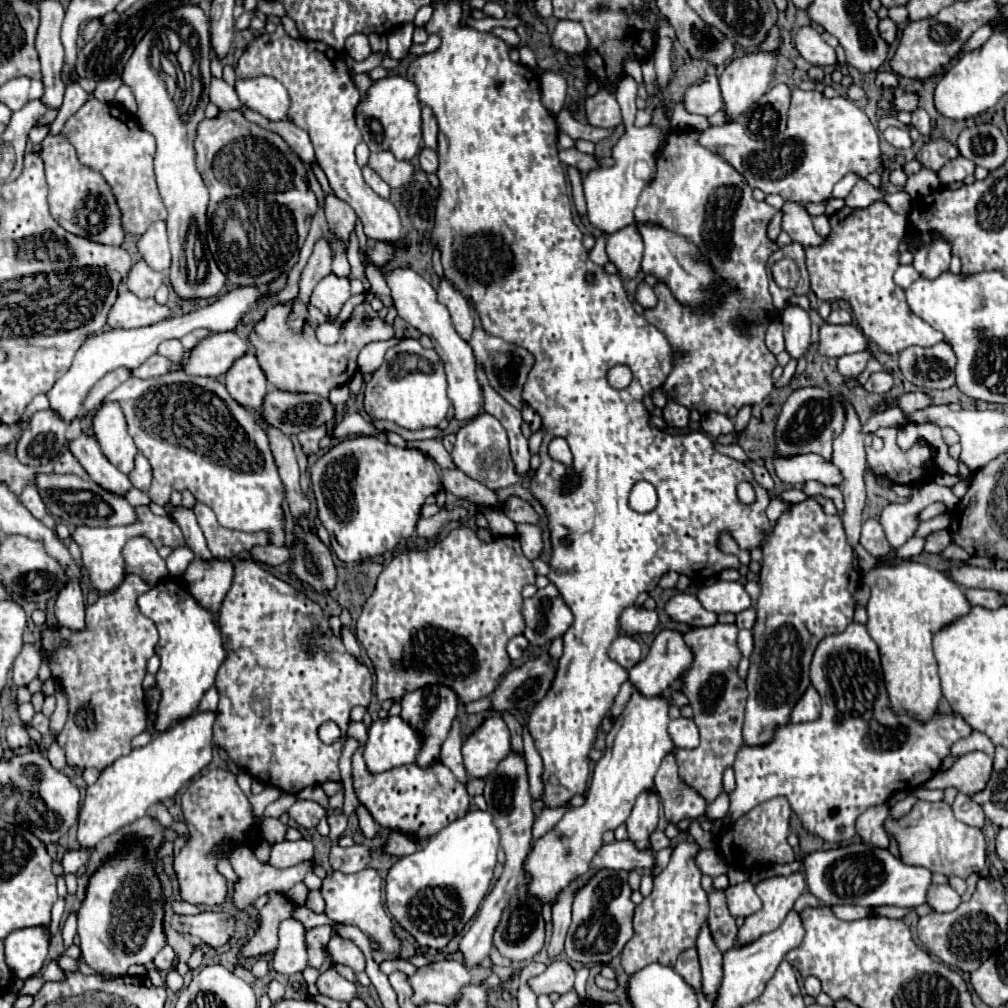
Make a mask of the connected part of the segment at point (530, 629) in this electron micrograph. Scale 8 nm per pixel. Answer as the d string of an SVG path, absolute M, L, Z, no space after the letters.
M554 583L538 589L534 597L524 599L522 617L526 623L524 637L534 647L548 647L552 639L562 637L574 621L570 607Z

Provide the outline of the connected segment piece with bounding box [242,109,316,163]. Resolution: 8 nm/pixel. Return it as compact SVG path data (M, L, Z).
M252 109L242 111L242 113L244 113L244 117L246 117L248 121L252 121L252 123L264 127L264 129L270 129L270 131L278 133L278 135L292 147L292 151L296 151L296 153L300 155L302 161L306 161L306 163L316 163L316 155L314 155L314 147L312 147L310 135L308 135L304 129L296 127L296 125L290 123L290 121L270 121L270 119L262 117L260 113L256 113L256 111L252 111Z

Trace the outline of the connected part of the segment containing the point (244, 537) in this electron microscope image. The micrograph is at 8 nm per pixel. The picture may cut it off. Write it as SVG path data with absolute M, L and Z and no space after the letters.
M196 503L194 507L196 519L200 529L204 531L204 537L208 541L208 549L216 559L232 559L242 553L246 553L254 545L268 545L270 537L268 533L244 533L244 531L232 531L222 527L214 513L208 511L204 503Z

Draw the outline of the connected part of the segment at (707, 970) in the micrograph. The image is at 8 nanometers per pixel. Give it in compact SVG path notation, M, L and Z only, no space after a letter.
M706 925L700 929L696 949L700 955L700 965L702 965L702 993L706 995L708 1001L716 1001L720 979L722 979L722 953L714 945Z

